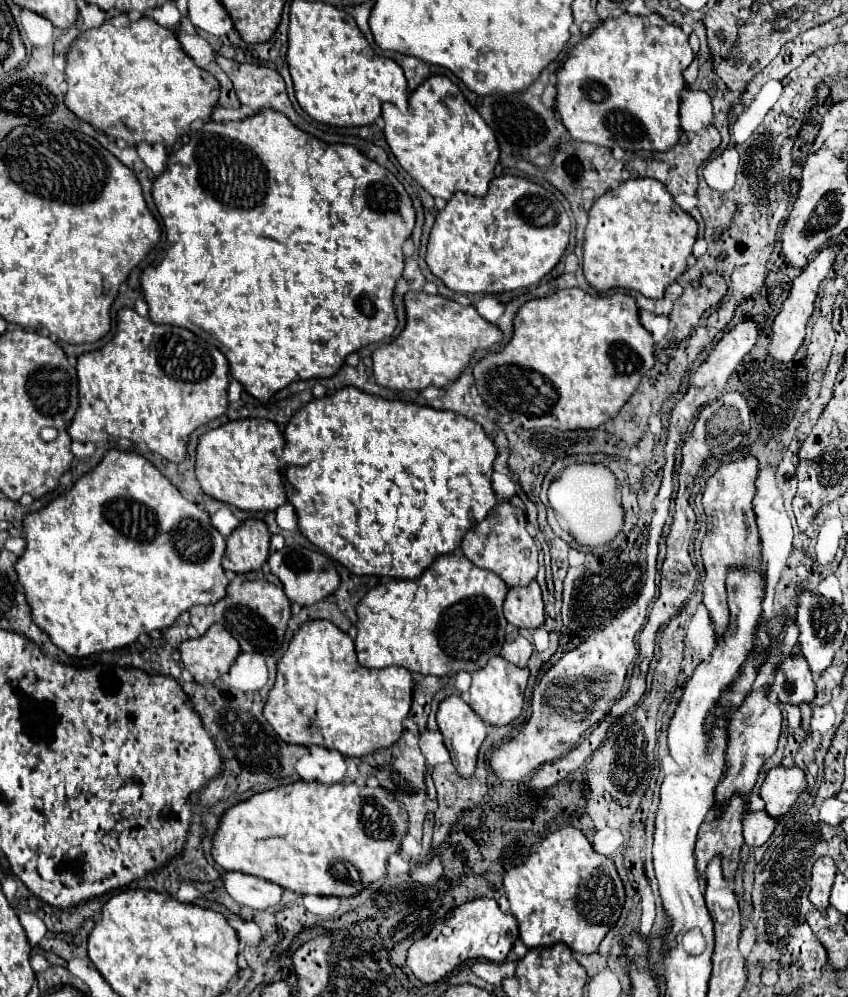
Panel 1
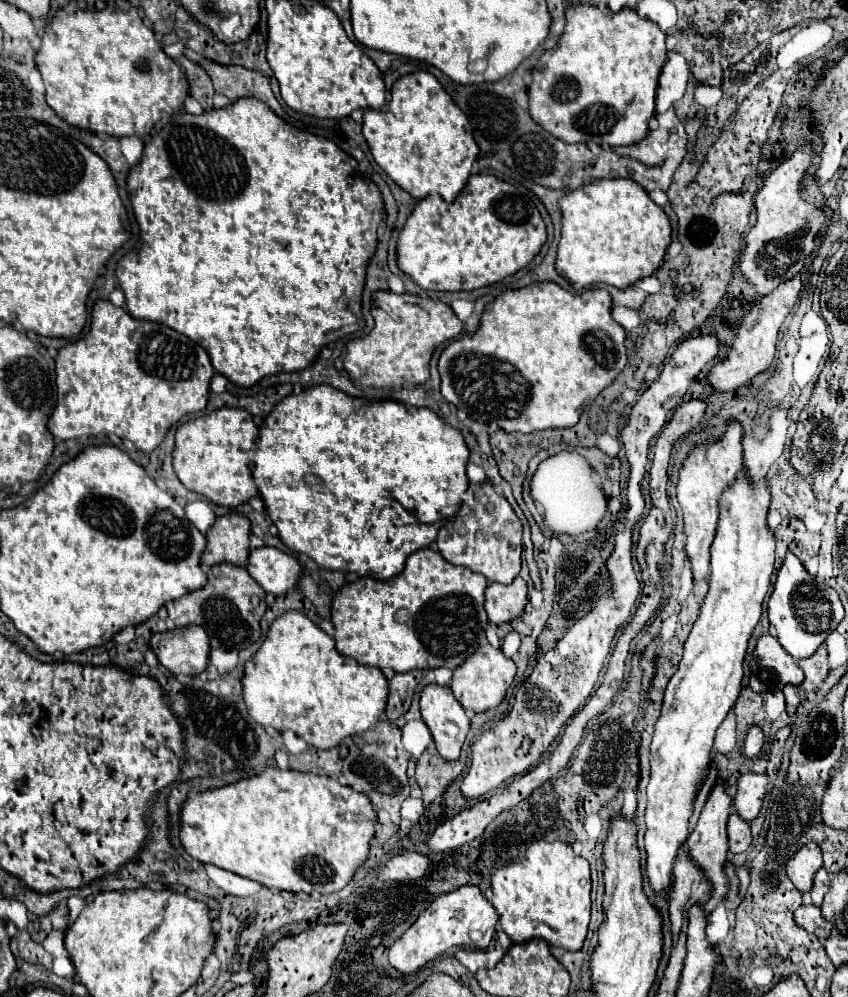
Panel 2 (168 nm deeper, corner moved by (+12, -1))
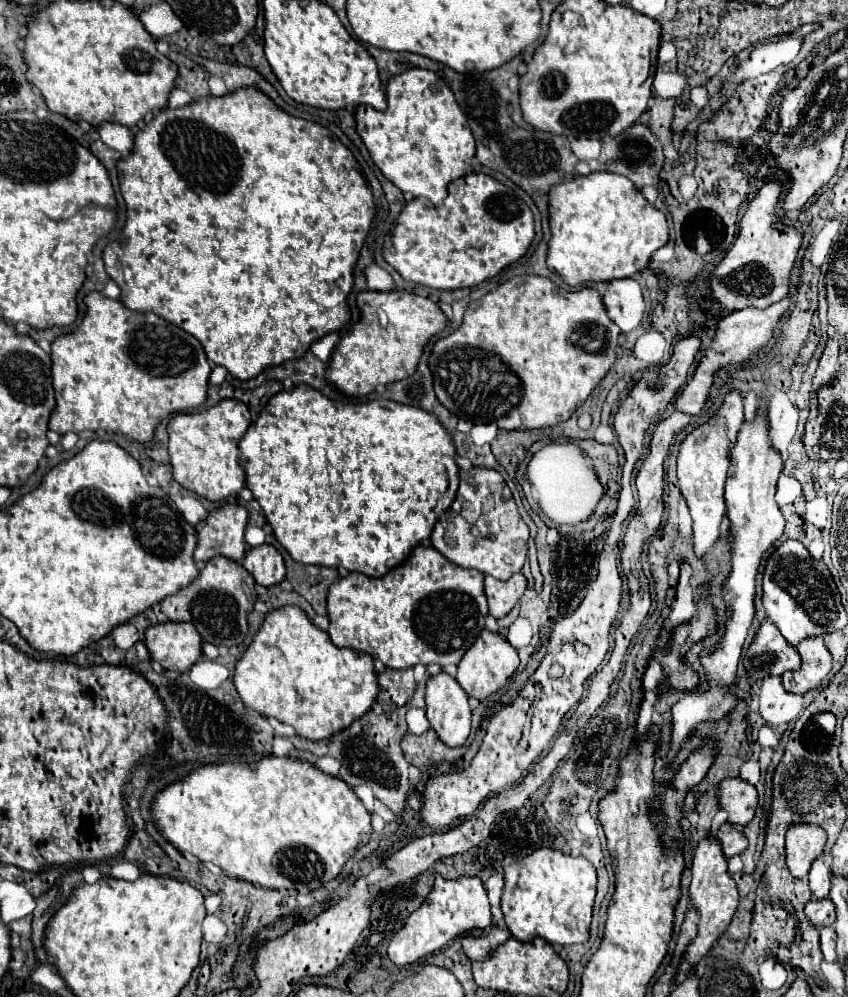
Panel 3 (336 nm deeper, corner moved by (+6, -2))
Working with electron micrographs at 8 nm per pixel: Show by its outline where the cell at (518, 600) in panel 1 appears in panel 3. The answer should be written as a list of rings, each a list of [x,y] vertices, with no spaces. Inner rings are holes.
[[[514,573],[506,581],[498,581],[494,577],[484,577],[484,593],[488,599],[490,615],[496,619],[504,617],[524,595],[526,591],[526,577],[522,573]]]

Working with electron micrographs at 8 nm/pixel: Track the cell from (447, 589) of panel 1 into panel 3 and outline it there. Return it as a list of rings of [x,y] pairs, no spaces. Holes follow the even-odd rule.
[[[414,547],[410,551],[410,557],[398,565],[396,569],[392,569],[390,573],[386,573],[384,577],[366,577],[362,573],[350,573],[348,577],[342,577],[338,581],[334,581],[334,585],[330,585],[330,593],[328,593],[328,619],[330,619],[330,629],[328,629],[328,635],[332,639],[332,643],[336,647],[350,647],[350,649],[358,649],[362,653],[368,653],[376,659],[380,659],[386,667],[390,669],[408,669],[408,667],[414,667],[418,663],[438,663],[440,667],[446,667],[450,663],[458,665],[458,661],[462,659],[462,655],[466,653],[466,649],[474,643],[474,639],[478,637],[478,633],[484,629],[484,619],[486,619],[486,613],[488,613],[488,605],[486,605],[486,595],[484,595],[484,575],[476,569],[464,569],[464,567],[458,567],[454,563],[450,563],[444,555],[440,555],[434,547]]]

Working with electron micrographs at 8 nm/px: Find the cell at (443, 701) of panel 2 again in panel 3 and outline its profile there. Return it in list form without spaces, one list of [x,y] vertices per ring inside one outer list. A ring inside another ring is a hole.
[[[440,671],[426,683],[426,715],[448,747],[460,747],[470,735],[472,711],[468,695],[454,677]]]

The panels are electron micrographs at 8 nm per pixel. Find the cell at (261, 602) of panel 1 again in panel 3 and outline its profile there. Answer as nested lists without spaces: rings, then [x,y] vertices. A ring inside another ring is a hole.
[[[214,557],[206,561],[204,569],[200,569],[192,585],[166,597],[160,603],[160,611],[170,621],[192,623],[204,641],[222,649],[232,649],[240,645],[248,633],[246,617],[256,601],[254,585],[254,577],[238,561],[230,561],[228,557]]]

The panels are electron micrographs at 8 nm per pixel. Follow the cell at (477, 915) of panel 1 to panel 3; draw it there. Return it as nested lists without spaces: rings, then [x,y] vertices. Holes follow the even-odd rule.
[[[436,877],[436,883],[426,897],[426,901],[418,907],[418,911],[406,917],[402,929],[394,933],[388,945],[388,957],[396,965],[410,965],[416,963],[420,957],[432,955],[434,951],[442,949],[452,939],[460,937],[464,931],[472,929],[486,929],[492,923],[490,903],[486,897],[484,883],[480,877],[460,877],[460,879],[442,879]]]

